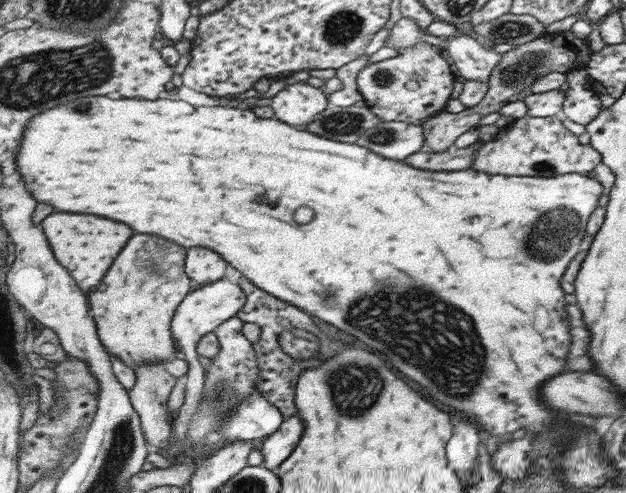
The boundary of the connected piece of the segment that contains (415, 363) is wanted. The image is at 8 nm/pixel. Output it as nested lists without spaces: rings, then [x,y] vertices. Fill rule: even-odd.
[[[87,97],[87,99],[77,99],[77,101],[71,101],[71,103],[67,103],[67,105],[61,105],[61,107],[53,107],[53,109],[51,109],[51,111],[45,111],[45,113],[41,113],[41,115],[37,115],[37,117],[36,117],[36,118],[33,118],[33,123],[29,123],[29,127],[27,127],[27,131],[25,131],[25,139],[23,139],[23,143],[21,143],[21,147],[19,147],[19,153],[17,153],[17,163],[19,163],[19,169],[21,169],[21,175],[23,175],[23,179],[25,179],[25,183],[27,183],[27,187],[29,187],[29,191],[31,191],[31,195],[33,195],[33,197],[35,197],[35,199],[37,199],[37,201],[39,201],[39,203],[49,203],[49,205],[53,205],[53,207],[57,207],[57,209],[59,209],[59,211],[73,211],[73,213],[91,213],[91,215],[101,215],[101,217],[109,217],[109,219],[117,219],[117,221],[123,221],[123,223],[129,223],[129,225],[131,225],[131,227],[133,227],[133,229],[135,229],[135,231],[141,231],[141,233],[153,233],[153,235],[161,235],[161,237],[167,237],[167,239],[171,239],[171,241],[175,241],[175,243],[178,243],[178,244],[179,244],[179,243],[181,243],[181,245],[183,245],[183,247],[186,247],[186,248],[191,248],[191,247],[209,247],[209,249],[213,249],[213,251],[217,251],[217,253],[220,253],[220,254],[221,254],[221,255],[222,255],[222,256],[223,256],[223,257],[224,257],[224,258],[225,258],[225,259],[226,259],[226,260],[228,260],[228,263],[229,263],[229,264],[230,264],[230,265],[231,265],[231,266],[232,266],[232,267],[234,267],[234,268],[236,268],[236,269],[237,269],[237,270],[238,270],[238,271],[239,271],[239,272],[241,272],[241,274],[242,274],[242,275],[243,275],[243,276],[245,276],[245,277],[248,277],[248,278],[249,278],[249,279],[250,279],[250,280],[251,280],[251,281],[252,281],[252,282],[253,282],[253,283],[254,283],[254,284],[255,284],[255,285],[258,285],[258,286],[259,286],[259,287],[260,287],[260,288],[261,288],[261,289],[263,289],[263,291],[266,291],[266,292],[267,292],[267,293],[270,293],[270,294],[271,294],[271,295],[274,295],[274,296],[275,296],[275,297],[278,297],[278,298],[279,298],[279,299],[282,299],[282,300],[283,300],[283,301],[286,301],[286,302],[289,302],[289,303],[292,303],[292,304],[293,304],[293,305],[296,305],[296,306],[297,306],[297,307],[300,307],[300,308],[301,308],[301,309],[302,309],[302,310],[305,310],[305,311],[309,311],[309,313],[310,313],[310,314],[312,314],[312,315],[314,315],[314,316],[317,316],[317,317],[321,317],[321,319],[323,319],[323,321],[327,321],[327,323],[333,323],[333,325],[335,325],[335,327],[339,327],[339,329],[343,329],[343,331],[347,331],[347,333],[349,333],[349,335],[355,335],[355,337],[359,337],[359,339],[361,339],[361,341],[365,341],[365,343],[367,343],[367,345],[371,345],[371,347],[375,347],[375,349],[379,349],[379,351],[383,351],[383,353],[385,353],[385,355],[389,355],[389,359],[391,359],[391,361],[393,361],[393,365],[395,365],[395,367],[397,367],[397,369],[399,369],[399,371],[401,371],[401,373],[405,373],[405,375],[409,375],[409,377],[411,377],[411,379],[413,379],[413,381],[417,381],[417,383],[421,383],[421,385],[423,385],[423,387],[425,387],[425,389],[427,389],[427,391],[429,391],[429,395],[431,395],[431,397],[433,397],[433,399],[439,399],[439,401],[443,401],[443,403],[447,403],[447,405],[451,405],[451,407],[455,407],[455,409],[459,409],[459,411],[463,411],[463,413],[467,413],[467,415],[469,415],[469,417],[473,417],[473,419],[475,419],[475,421],[477,421],[477,423],[481,423],[481,425],[483,425],[483,427],[485,427],[485,429],[483,429],[483,435],[484,435],[484,439],[488,439],[488,440],[490,440],[490,437],[491,437],[491,436],[492,436],[492,435],[497,435],[497,436],[498,436],[498,438],[499,438],[499,443],[504,443],[504,442],[507,442],[507,441],[509,441],[509,439],[507,439],[507,437],[503,437],[503,435],[513,435],[513,433],[515,433],[515,431],[519,431],[519,429],[531,429],[531,431],[533,431],[533,433],[535,433],[535,434],[536,434],[536,433],[539,433],[539,431],[541,431],[541,432],[542,432],[542,431],[543,431],[543,425],[553,425],[553,421],[555,421],[555,419],[557,419],[557,417],[555,417],[555,413],[551,413],[551,411],[549,411],[549,409],[547,409],[547,407],[545,407],[545,403],[543,403],[543,401],[541,401],[541,395],[539,395],[539,389],[541,389],[541,385],[543,385],[543,383],[545,383],[545,381],[547,381],[547,379],[551,379],[551,377],[555,377],[555,375],[557,375],[557,373],[559,373],[559,369],[561,369],[561,371],[563,371],[563,369],[565,369],[565,353],[567,353],[567,347],[569,347],[569,323],[567,323],[567,321],[565,321],[565,312],[566,312],[566,311],[563,311],[563,307],[565,307],[565,301],[563,301],[563,297],[561,297],[561,295],[563,295],[563,293],[561,293],[561,288],[560,288],[560,279],[561,279],[561,275],[563,275],[563,272],[564,272],[564,271],[565,271],[565,268],[566,268],[566,267],[567,267],[567,264],[568,264],[568,263],[569,263],[569,261],[571,261],[571,258],[572,258],[572,257],[573,257],[573,256],[574,256],[574,255],[575,255],[575,254],[576,254],[576,253],[577,253],[577,252],[578,252],[578,247],[579,247],[579,242],[580,242],[580,241],[581,241],[581,238],[582,238],[582,237],[583,237],[583,236],[584,236],[584,235],[585,235],[585,229],[586,229],[586,227],[585,227],[585,223],[588,223],[588,221],[587,221],[587,219],[590,219],[590,218],[591,218],[591,216],[592,216],[592,215],[593,215],[593,213],[594,213],[594,212],[595,212],[595,210],[596,210],[596,208],[597,208],[597,199],[599,199],[599,195],[601,195],[601,185],[599,185],[599,183],[597,183],[597,181],[595,181],[595,178],[593,178],[593,179],[589,179],[589,177],[581,177],[581,174],[578,174],[578,173],[567,173],[567,174],[563,174],[563,175],[558,175],[558,176],[557,176],[557,177],[546,177],[546,178],[544,178],[544,177],[521,177],[521,176],[519,176],[519,177],[513,177],[513,176],[511,176],[511,177],[509,177],[509,176],[508,176],[508,175],[501,175],[501,174],[499,174],[499,175],[491,175],[491,174],[489,174],[489,173],[488,173],[488,172],[485,172],[485,171],[477,171],[477,170],[475,170],[475,169],[473,169],[473,168],[472,168],[472,167],[471,167],[471,168],[469,168],[469,169],[465,169],[465,170],[463,170],[463,171],[429,171],[429,170],[425,170],[425,169],[417,169],[417,168],[416,168],[416,167],[413,167],[413,166],[412,166],[412,165],[409,165],[409,164],[407,164],[407,163],[405,163],[405,162],[404,162],[404,160],[395,160],[395,159],[389,159],[389,158],[387,158],[387,157],[383,157],[383,156],[382,156],[382,155],[379,155],[379,154],[378,154],[378,153],[375,153],[375,152],[374,152],[374,151],[371,151],[371,150],[370,150],[370,149],[369,149],[369,148],[367,148],[367,147],[361,147],[361,145],[359,145],[359,144],[353,144],[353,143],[344,143],[344,142],[341,142],[341,141],[340,141],[340,140],[333,140],[333,139],[326,139],[326,138],[323,138],[323,137],[321,137],[321,136],[319,136],[319,135],[313,135],[313,133],[312,133],[312,132],[311,132],[311,131],[307,131],[307,130],[306,130],[306,129],[301,129],[301,128],[299,128],[299,127],[296,127],[296,126],[292,126],[292,125],[289,125],[289,124],[288,124],[288,123],[285,123],[285,122],[284,122],[284,121],[281,121],[281,120],[280,120],[280,119],[259,119],[259,117],[257,117],[257,115],[255,115],[255,113],[253,113],[253,111],[247,111],[247,109],[251,109],[251,108],[245,108],[245,111],[241,111],[241,109],[239,109],[239,108],[237,108],[237,109],[235,109],[235,108],[233,108],[233,109],[231,109],[231,107],[229,107],[229,106],[219,106],[219,105],[217,105],[217,107],[197,107],[197,109],[195,109],[195,107],[193,107],[193,105],[189,105],[189,103],[185,103],[185,101],[171,101],[171,99],[157,99],[157,101],[149,101],[149,99],[111,99],[111,97]],[[263,193],[265,193],[265,197],[267,197],[267,203],[263,203],[263,205],[261,205],[261,203],[257,203],[257,197],[259,197],[259,195],[263,195]],[[299,207],[311,207],[311,209],[313,209],[313,211],[315,211],[315,219],[313,219],[313,221],[311,221],[311,223],[307,223],[307,225],[301,225],[301,223],[297,223],[297,221],[295,221],[295,213],[297,213],[297,209],[299,209]],[[349,325],[353,325],[353,327],[357,327],[357,329],[359,329],[359,331],[349,331]]]

